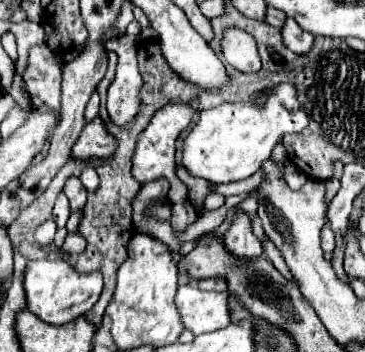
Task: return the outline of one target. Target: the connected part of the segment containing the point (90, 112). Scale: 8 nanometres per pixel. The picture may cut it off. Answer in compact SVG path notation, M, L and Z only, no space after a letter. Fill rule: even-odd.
M95 91L92 93L90 100L85 108L84 116L87 121L92 121L99 114L100 98Z

